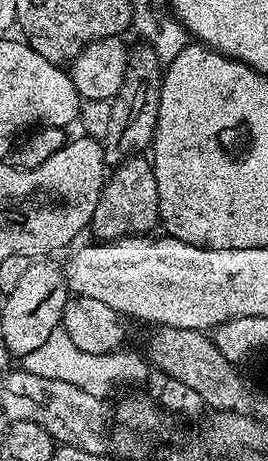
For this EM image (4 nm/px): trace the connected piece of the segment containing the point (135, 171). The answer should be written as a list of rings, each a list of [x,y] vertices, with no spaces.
[[[141,154],[133,155],[117,164],[105,180],[95,213],[92,214],[89,230],[94,230],[93,238],[98,241],[125,239],[127,235],[145,236],[155,226],[159,226],[158,210],[160,193],[156,189],[154,164]]]

